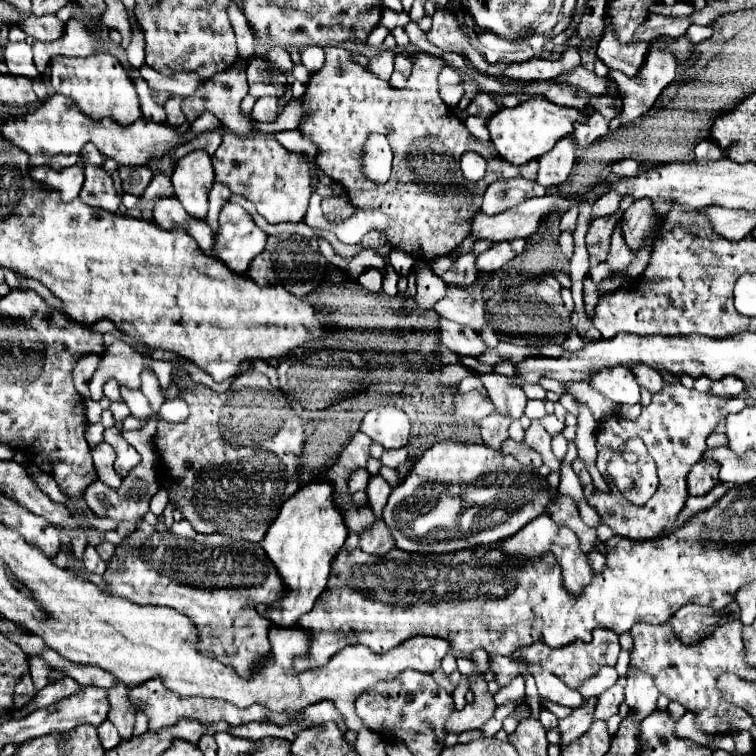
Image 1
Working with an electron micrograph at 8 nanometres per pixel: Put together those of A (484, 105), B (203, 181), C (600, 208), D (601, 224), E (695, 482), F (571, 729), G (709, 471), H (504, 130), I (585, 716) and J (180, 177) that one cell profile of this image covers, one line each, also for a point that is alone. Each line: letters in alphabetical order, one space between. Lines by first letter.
A
B J
C
D
E G
F I
H

